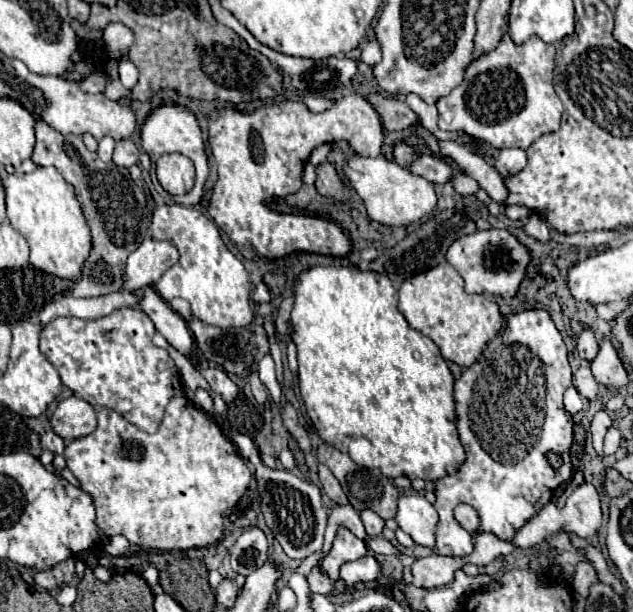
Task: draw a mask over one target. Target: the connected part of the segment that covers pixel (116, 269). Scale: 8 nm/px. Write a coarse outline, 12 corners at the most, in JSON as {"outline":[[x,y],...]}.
{"outline":[[35,123],[33,161],[75,187],[93,249],[79,297],[121,291],[149,237],[143,191],[125,167]]}

